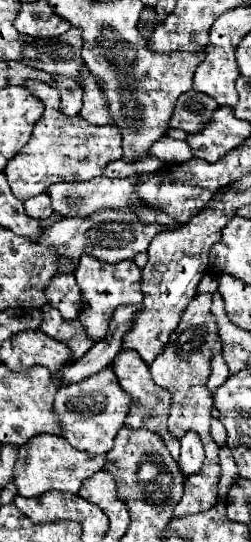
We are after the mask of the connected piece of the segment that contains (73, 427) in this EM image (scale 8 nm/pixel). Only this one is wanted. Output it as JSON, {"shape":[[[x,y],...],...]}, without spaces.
{"shape":[[[104,367],[100,373],[88,379],[60,387],[54,401],[54,411],[60,417],[64,439],[72,447],[90,451],[90,455],[104,455],[114,445],[114,437],[124,425],[130,405],[132,405],[132,397],[120,387],[112,367]]]}

